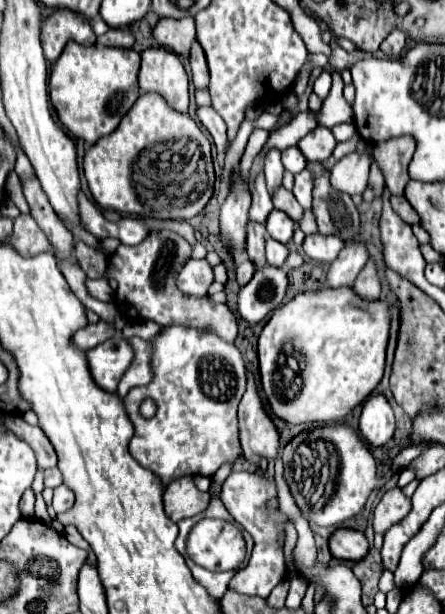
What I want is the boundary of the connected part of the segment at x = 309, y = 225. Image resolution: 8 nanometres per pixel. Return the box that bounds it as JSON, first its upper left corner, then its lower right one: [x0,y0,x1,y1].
[301,211,317,235]

